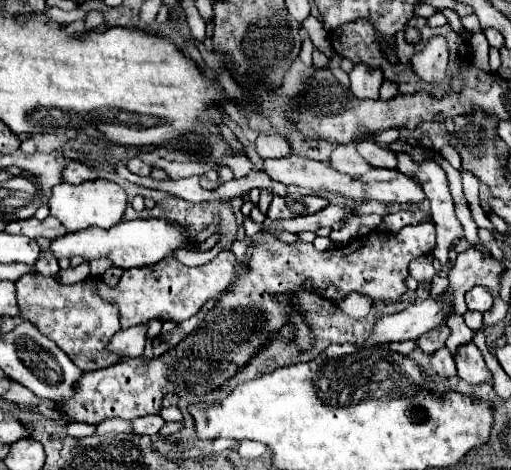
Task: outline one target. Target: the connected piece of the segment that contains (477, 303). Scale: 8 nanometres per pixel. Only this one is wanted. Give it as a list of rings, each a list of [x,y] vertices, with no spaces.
[[[473,287],[471,291],[465,293],[465,303],[467,303],[467,309],[469,311],[479,311],[479,313],[485,313],[491,309],[493,305],[493,297],[489,293],[487,287]]]

